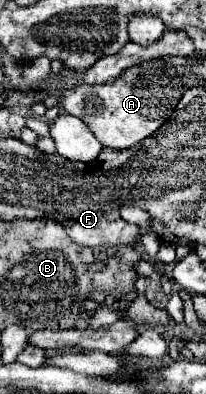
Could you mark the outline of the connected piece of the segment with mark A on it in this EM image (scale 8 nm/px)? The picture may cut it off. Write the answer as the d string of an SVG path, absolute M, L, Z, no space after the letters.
M149 61L125 69L113 83L81 85L63 91L63 109L77 115L103 147L129 149L141 139L151 137L171 117L183 91L181 75L173 65L167 61Z

